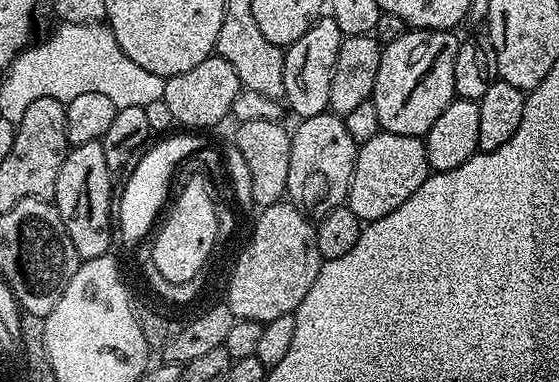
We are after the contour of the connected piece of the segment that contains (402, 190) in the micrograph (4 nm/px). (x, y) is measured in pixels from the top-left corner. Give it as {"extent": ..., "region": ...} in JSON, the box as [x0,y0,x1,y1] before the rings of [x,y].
{"extent":[346,130,428,222],"region":[[[381,130],[369,138],[369,142],[358,145],[346,207],[351,208],[361,222],[385,218],[385,214],[393,214],[393,210],[397,210],[397,206],[401,206],[401,202],[405,202],[405,198],[409,198],[428,175],[427,146],[420,137]]]}

